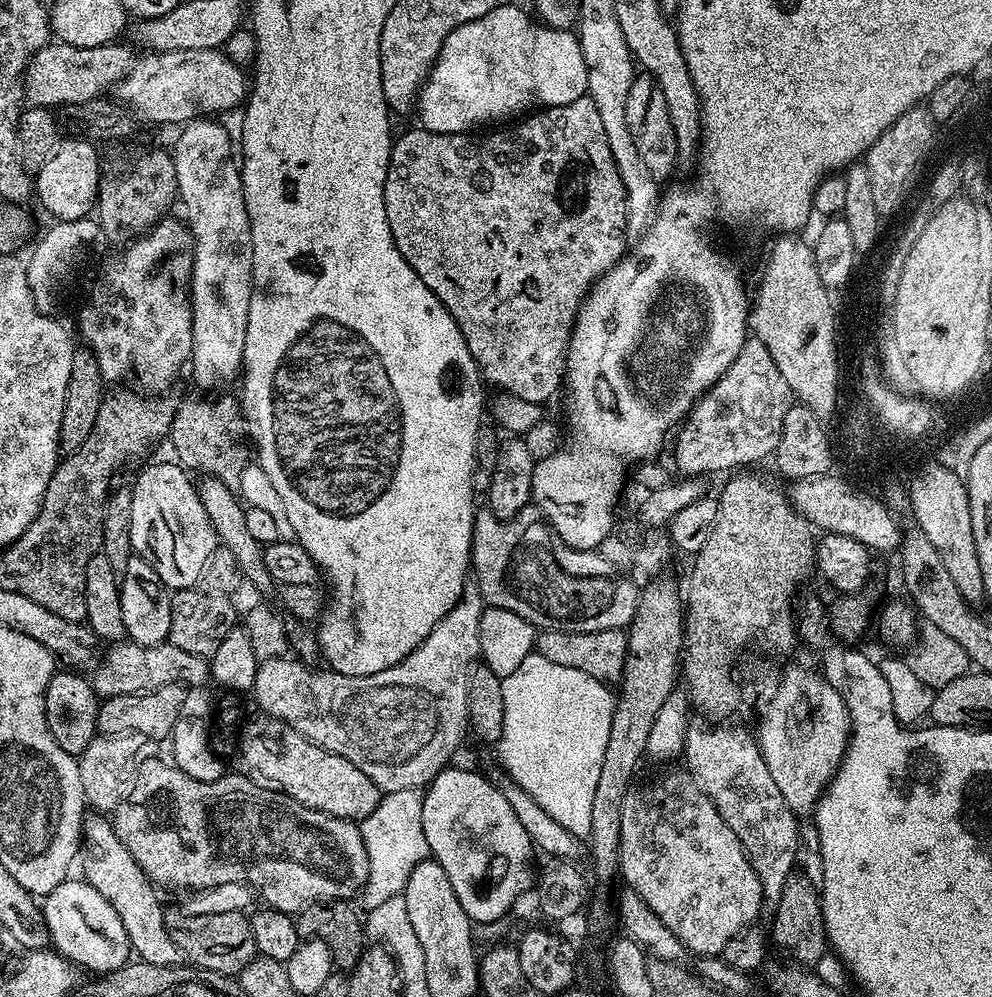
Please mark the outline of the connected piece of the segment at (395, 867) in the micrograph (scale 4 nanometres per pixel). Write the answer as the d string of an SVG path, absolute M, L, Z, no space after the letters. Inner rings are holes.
M419 788L398 790L381 795L380 805L366 819L359 821L362 842L368 859L368 881L362 889L365 909L379 906L386 898L401 895L418 862L429 859L426 834L422 830L423 791Z

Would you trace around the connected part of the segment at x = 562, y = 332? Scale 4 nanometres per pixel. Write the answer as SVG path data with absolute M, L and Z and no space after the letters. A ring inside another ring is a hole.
M586 94L566 106L545 108L520 122L517 128L509 132L492 132L489 136L476 136L480 134L467 132L431 132L423 126L415 126L401 136L399 133L392 141L392 156L388 160L384 205L386 222L390 222L390 234L397 250L456 319L481 377L489 385L497 384L507 395L525 400L527 404L544 406L559 388L561 391L565 383L568 343L572 337L572 327L576 325L576 315L584 305L584 297L591 292L596 281L602 279L625 256L627 248L624 247L628 244L630 233L624 183L618 174L606 129L602 126L602 114L598 114L598 106L594 106L592 97Z

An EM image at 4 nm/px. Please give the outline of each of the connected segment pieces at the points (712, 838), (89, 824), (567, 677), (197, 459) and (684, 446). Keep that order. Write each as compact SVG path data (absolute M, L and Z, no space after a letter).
M664 766L660 773L657 776L652 776L649 778L645 784L637 783L635 786L629 788L628 793L626 794L626 798L622 802L622 834L620 835L620 871L619 875L622 877L624 876L623 883L627 885L627 887L634 889L638 895L645 900L646 905L650 906L651 910L654 910L658 918L662 920L677 935L677 938L683 942L685 949L689 953L697 952L697 957L705 958L705 957L719 957L721 953L724 951L724 947L726 946L726 942L730 942L731 940L736 939L737 936L740 935L741 932L753 927L757 923L756 919L760 916L760 908L763 909L765 907L764 902L764 894L762 890L762 883L759 882L758 874L755 873L751 862L748 860L747 854L743 850L742 842L738 840L735 836L734 831L731 830L730 826L723 821L722 816L719 814L718 810L715 808L714 802L710 800L710 798L705 794L702 789L699 788L698 782L695 781L695 778L691 775L688 771L687 767L680 766L680 768L672 768L676 766Z
M85 815L80 834L78 868L84 871L81 872L83 879L87 880L90 886L94 886L94 890L98 890L98 894L102 894L102 898L106 898L110 906L114 906L114 910L118 910L118 918L122 918L122 926L126 926L126 934L132 943L133 953L143 963L167 968L177 967L181 963L182 957L178 946L174 946L166 930L164 921L166 908L165 905L160 905L160 900L156 897L157 889L142 870L142 866L134 862L130 850L122 846L107 815Z
M535 654L525 658L512 674L503 677L500 685L502 686L504 725L498 751L500 751L500 764L508 771L505 772L507 779L522 786L522 790L526 790L526 794L530 794L530 798L534 798L534 802L538 802L538 806L542 806L542 810L546 810L546 814L550 814L550 818L554 818L554 822L560 822L566 830L570 830L570 834L587 838L590 834L590 816L594 810L594 790L598 787L598 777L602 775L602 758L606 758L606 742L610 742L610 722L614 718L616 709L616 696L613 689L611 692L608 689L611 687L605 681L594 678L590 674L582 674L582 670L570 670L570 666L558 666Z
M232 396L221 400L180 400L176 417L172 419L170 441L176 451L175 459L185 469L221 480L230 489L239 489L242 470L250 463L249 445L240 437L242 408Z
M749 338L745 340L742 347L740 347L740 353L738 358L730 366L730 370L726 370L726 374L722 374L722 378L718 378L718 382L714 382L714 386L710 391L705 392L700 400L692 407L691 412L688 414L688 419L680 425L678 431L674 436L674 444L676 440L676 468L688 478L700 478L703 477L703 472L724 472L727 468L734 468L732 470L740 470L745 466L743 464L756 464L759 460L764 460L773 455L780 441L780 435L782 434L782 426L784 425L784 419L789 410L791 410L794 403L794 397L790 386L786 384L786 378L782 378L782 374L778 370L778 366L774 362L774 358L770 358L770 354L766 350L766 346L760 340L755 338Z

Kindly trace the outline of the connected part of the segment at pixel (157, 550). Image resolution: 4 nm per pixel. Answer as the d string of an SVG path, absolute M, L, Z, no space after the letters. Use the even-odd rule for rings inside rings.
M171 463L142 469L136 485L131 485L130 542L133 553L150 562L170 590L196 588L202 565L217 548L218 541L194 480L192 484L193 477L179 463Z

